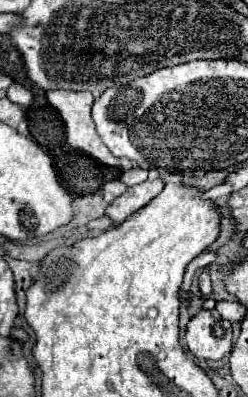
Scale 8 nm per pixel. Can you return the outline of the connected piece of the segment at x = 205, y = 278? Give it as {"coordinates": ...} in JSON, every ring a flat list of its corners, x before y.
{"coordinates":[[208,266,202,270,202,273,199,276,199,289,204,297,208,297,212,293,210,268]]}

